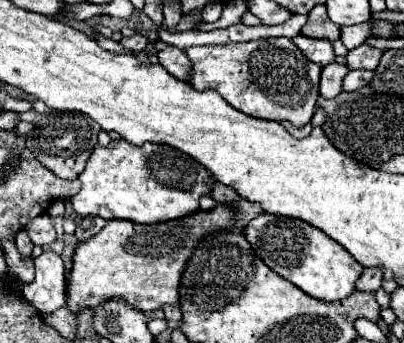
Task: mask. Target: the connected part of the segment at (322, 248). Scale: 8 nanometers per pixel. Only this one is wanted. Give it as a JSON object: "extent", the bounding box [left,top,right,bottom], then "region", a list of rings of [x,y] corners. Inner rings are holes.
{"extent":[246,213,364,301],"region":[[[262,213],[246,227],[246,239],[256,255],[278,275],[300,287],[310,297],[322,301],[340,301],[356,289],[364,267],[344,251],[334,239],[328,239],[318,227],[292,217]]]}

